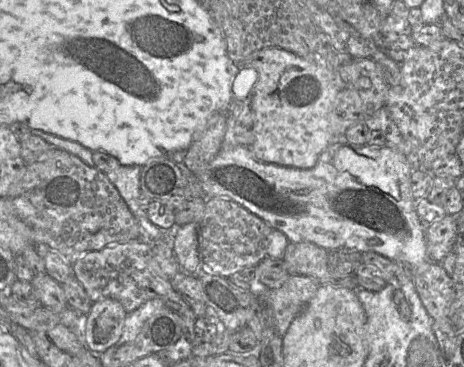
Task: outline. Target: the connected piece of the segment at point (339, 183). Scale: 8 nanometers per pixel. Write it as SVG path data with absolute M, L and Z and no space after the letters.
M339 138L332 142L320 155L316 165L310 169L300 169L295 167L281 166L273 163L266 163L259 160L253 153L250 146L237 145L234 147L222 148L218 155L216 155L200 172L195 174L202 185L205 197L221 197L230 199L239 205L243 206L251 213L260 217L272 229L277 229L283 232L290 242L308 241L326 250L345 248L350 252L367 252L374 251L387 257L391 260L402 261L412 268L412 279L414 281L414 270L420 267L423 263L429 261L425 229L426 226L421 222L416 211L416 200L413 197L411 187L411 174L413 167L410 161L399 151L389 146L371 147L364 145L352 145L343 138Z

